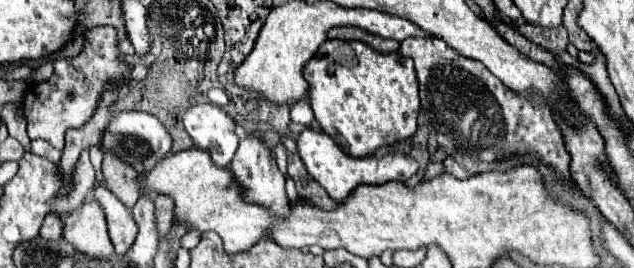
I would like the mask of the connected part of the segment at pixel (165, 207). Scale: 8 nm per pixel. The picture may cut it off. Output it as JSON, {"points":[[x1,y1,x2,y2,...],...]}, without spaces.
{"points":[[156,197,154,207,156,207,156,229,160,239,164,239,172,227,172,201,168,201,168,197]]}

